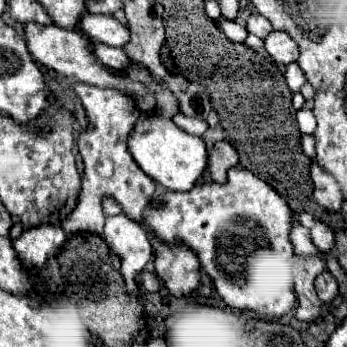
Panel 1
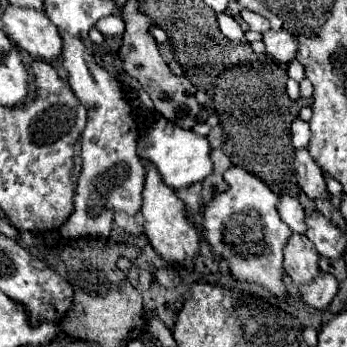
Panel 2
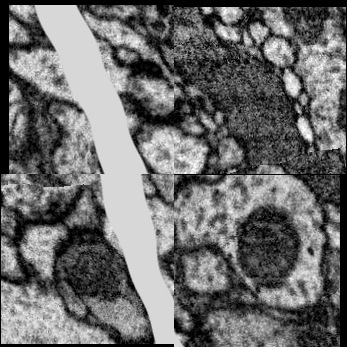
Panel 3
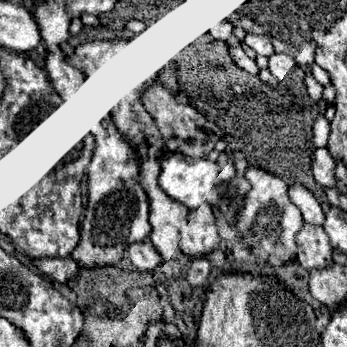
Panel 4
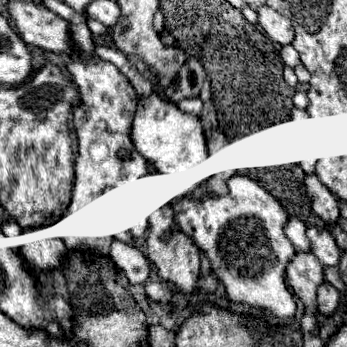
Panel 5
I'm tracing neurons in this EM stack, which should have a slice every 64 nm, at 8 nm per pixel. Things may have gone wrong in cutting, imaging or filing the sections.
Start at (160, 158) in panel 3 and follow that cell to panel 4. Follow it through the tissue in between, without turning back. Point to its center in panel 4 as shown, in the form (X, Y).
(194, 182)

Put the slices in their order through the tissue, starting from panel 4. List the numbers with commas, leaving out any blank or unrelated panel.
4, 2, 5, 1, 3

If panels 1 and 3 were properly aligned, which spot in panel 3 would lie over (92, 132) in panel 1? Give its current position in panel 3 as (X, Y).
(65, 148)

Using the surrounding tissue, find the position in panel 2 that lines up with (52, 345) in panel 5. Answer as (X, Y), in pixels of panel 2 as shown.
(46, 320)

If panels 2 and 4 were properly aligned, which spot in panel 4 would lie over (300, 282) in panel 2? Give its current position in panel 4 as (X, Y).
(312, 277)

